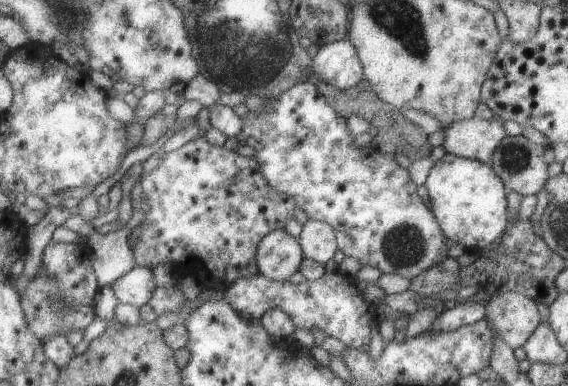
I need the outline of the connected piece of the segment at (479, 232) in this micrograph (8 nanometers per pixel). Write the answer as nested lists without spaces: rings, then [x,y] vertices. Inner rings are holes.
[[[445,153],[433,163],[423,185],[428,192],[430,211],[447,240],[464,246],[468,251],[478,253],[485,251],[485,247],[493,240],[497,240],[506,229],[509,222],[509,214],[505,205],[507,190],[488,164],[484,165],[473,159]]]

